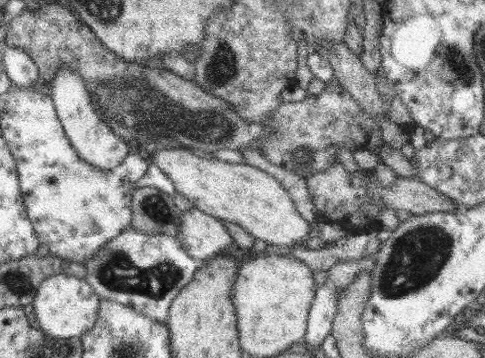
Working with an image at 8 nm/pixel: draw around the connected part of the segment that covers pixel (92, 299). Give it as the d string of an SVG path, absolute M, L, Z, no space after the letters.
M50 275L37 288L32 304L40 329L57 339L80 338L94 326L101 297L84 279L72 275Z

